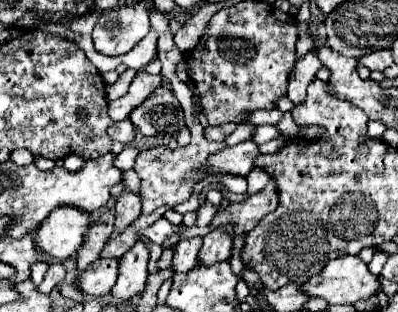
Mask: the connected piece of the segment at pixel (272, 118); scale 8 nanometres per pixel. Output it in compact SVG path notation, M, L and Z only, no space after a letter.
M254 110L254 114L246 116L246 122L250 122L252 126L260 126L260 124L276 124L282 118L280 110Z

